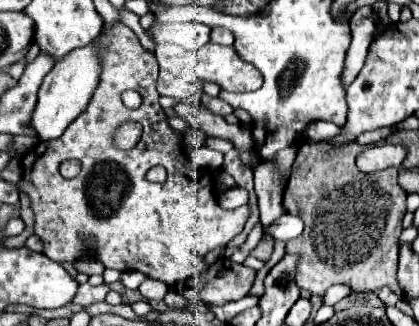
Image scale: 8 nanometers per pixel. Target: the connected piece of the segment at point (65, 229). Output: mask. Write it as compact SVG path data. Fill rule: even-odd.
M106 24L104 34L100 36L100 56L102 56L100 82L94 90L94 96L88 102L88 108L64 130L60 138L36 144L34 150L22 158L24 174L16 184L16 188L18 192L24 192L30 198L30 206L34 212L34 234L40 236L40 240L44 242L44 254L50 260L74 262L78 258L78 252L84 250L84 234L94 234L96 256L106 268L114 268L120 272L138 270L148 278L160 280L168 286L180 284L206 268L206 264L200 262L202 256L206 256L210 250L226 246L236 234L242 232L244 222L248 220L248 206L224 210L220 208L216 196L210 190L206 190L204 186L200 188L200 184L194 184L188 178L182 156L182 142L174 132L174 130L185 132L188 124L178 117L168 117L166 122L166 114L158 104L160 94L156 90L158 78L156 56L154 54L150 56L150 52L146 52L140 46L136 34L124 24ZM126 90L136 90L142 96L140 108L128 110L122 104L120 96ZM122 122L142 124L142 138L132 150L114 148L112 136ZM64 160L78 160L82 164L82 170L76 178L72 180L62 178L58 168ZM152 166L166 168L168 178L164 184L156 184L146 178Z

